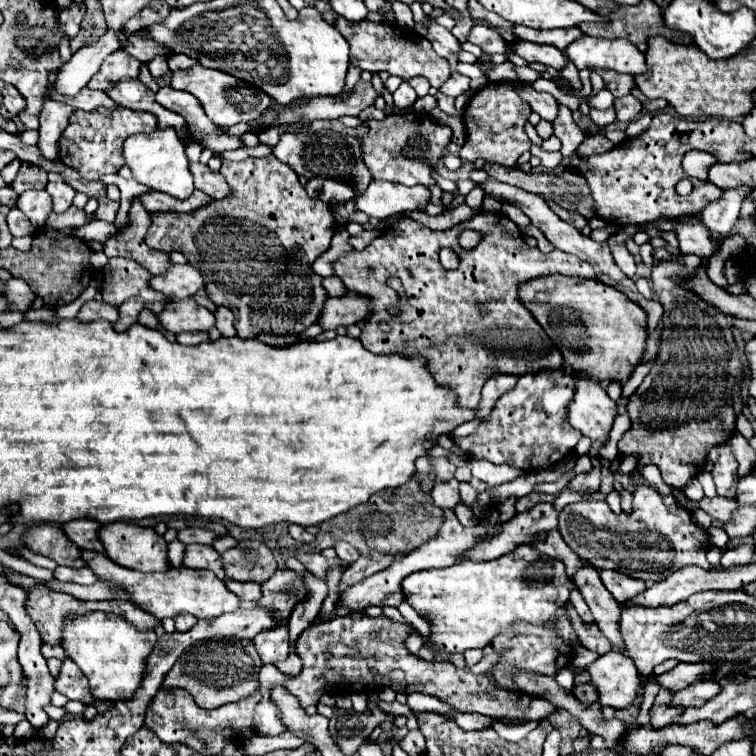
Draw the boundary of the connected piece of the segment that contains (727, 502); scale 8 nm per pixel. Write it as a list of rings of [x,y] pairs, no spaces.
[[[716,495],[712,499],[704,497],[700,501],[700,509],[704,509],[706,513],[710,513],[714,519],[726,523],[726,521],[730,521],[734,517],[734,511],[738,509],[738,503],[736,503],[736,499],[728,499],[728,497]]]

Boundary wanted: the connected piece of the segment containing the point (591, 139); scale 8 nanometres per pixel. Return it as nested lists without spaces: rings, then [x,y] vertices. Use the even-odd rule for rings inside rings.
[[[586,135],[586,139],[580,143],[578,147],[578,155],[580,157],[590,157],[590,155],[598,155],[598,153],[606,153],[610,151],[614,145],[604,137],[604,135]]]

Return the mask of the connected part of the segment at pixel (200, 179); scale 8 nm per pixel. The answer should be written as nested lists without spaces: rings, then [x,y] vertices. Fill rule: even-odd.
[[[192,163],[192,173],[194,173],[196,189],[204,191],[206,195],[214,199],[224,199],[230,193],[226,179],[218,171],[212,171],[208,165]]]

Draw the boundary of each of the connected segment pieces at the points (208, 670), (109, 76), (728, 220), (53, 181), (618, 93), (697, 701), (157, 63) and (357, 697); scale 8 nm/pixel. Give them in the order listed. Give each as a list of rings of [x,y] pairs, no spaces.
[[[220,637],[220,639],[204,639],[196,641],[190,649],[182,653],[182,657],[174,663],[174,667],[166,675],[166,685],[174,685],[186,689],[202,709],[216,709],[224,703],[240,701],[250,697],[258,687],[258,673],[262,661],[250,639],[238,637]]]
[[[122,49],[114,51],[104,59],[102,69],[90,79],[88,89],[110,91],[122,79],[138,79],[140,67],[142,67],[142,63],[136,61],[134,57],[130,57],[128,53],[124,53]]]
[[[742,189],[724,191],[722,201],[716,201],[714,205],[708,205],[708,209],[702,211],[702,225],[718,235],[730,233],[738,221],[738,213],[746,195],[748,193],[742,193]]]
[[[58,173],[48,175],[46,191],[50,193],[50,197],[54,201],[54,213],[64,213],[72,205],[72,199],[76,195],[76,191]]]
[[[604,71],[602,79],[606,81],[606,89],[612,91],[614,97],[626,97],[634,89],[634,77],[618,71]]]
[[[698,681],[674,693],[674,705],[678,707],[702,707],[710,701],[722,687],[716,681]]]
[[[154,57],[150,63],[148,63],[148,69],[152,73],[152,77],[160,79],[162,75],[168,73],[168,63],[166,63],[166,57]]]
[[[364,691],[352,693],[350,697],[353,711],[356,711],[356,713],[365,713],[368,710],[368,696]]]

